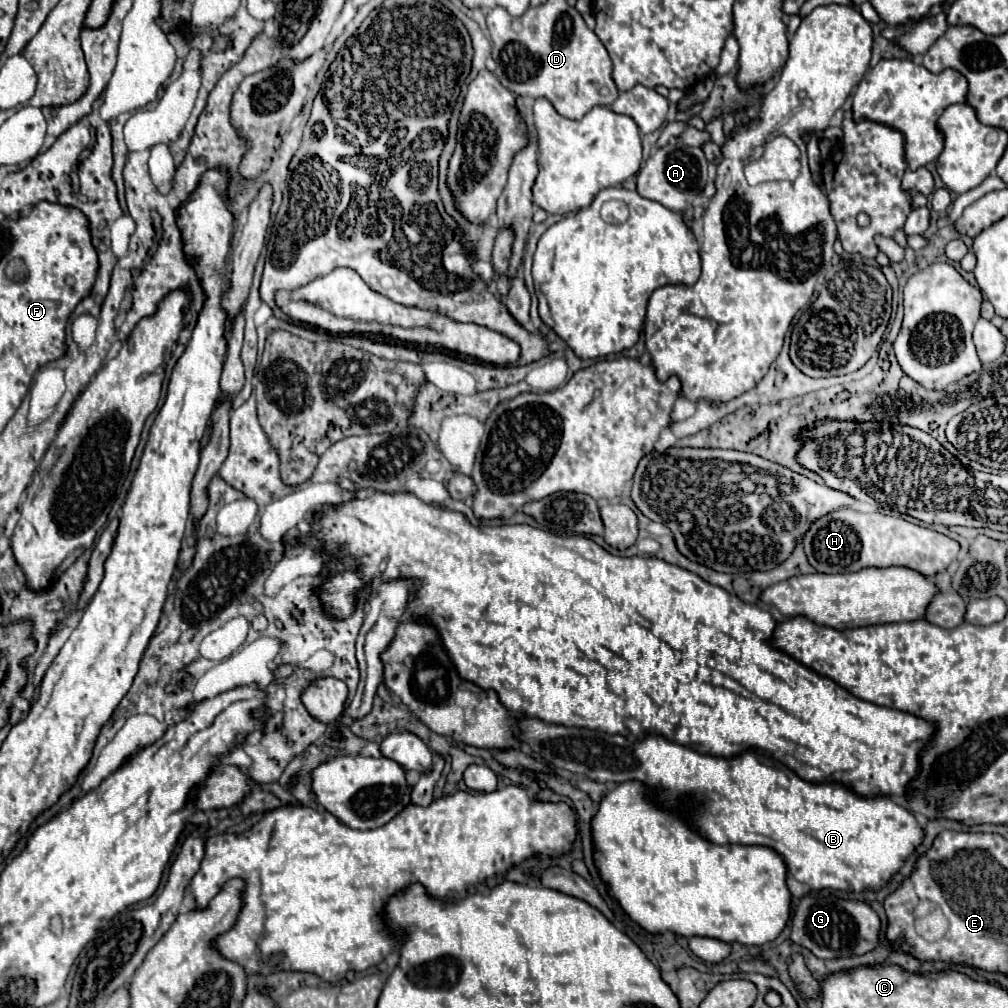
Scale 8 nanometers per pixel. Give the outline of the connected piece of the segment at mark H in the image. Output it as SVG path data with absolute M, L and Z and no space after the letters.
M838 509L818 519L804 537L804 551L808 563L820 573L850 573L864 567L902 565L934 577L956 561L960 545L932 529L914 525L906 519L884 513L862 513L854 509Z

